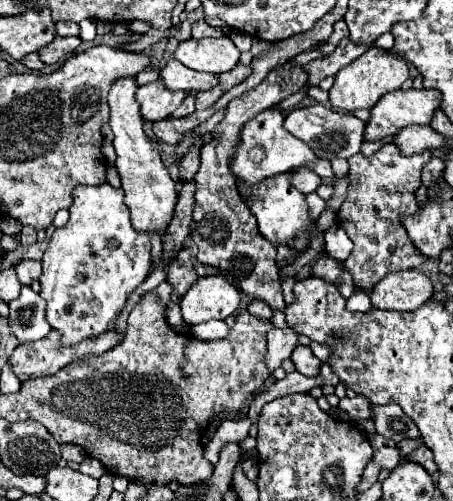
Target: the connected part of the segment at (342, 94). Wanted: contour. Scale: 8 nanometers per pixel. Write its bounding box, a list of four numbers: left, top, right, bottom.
[328,45,408,111]

